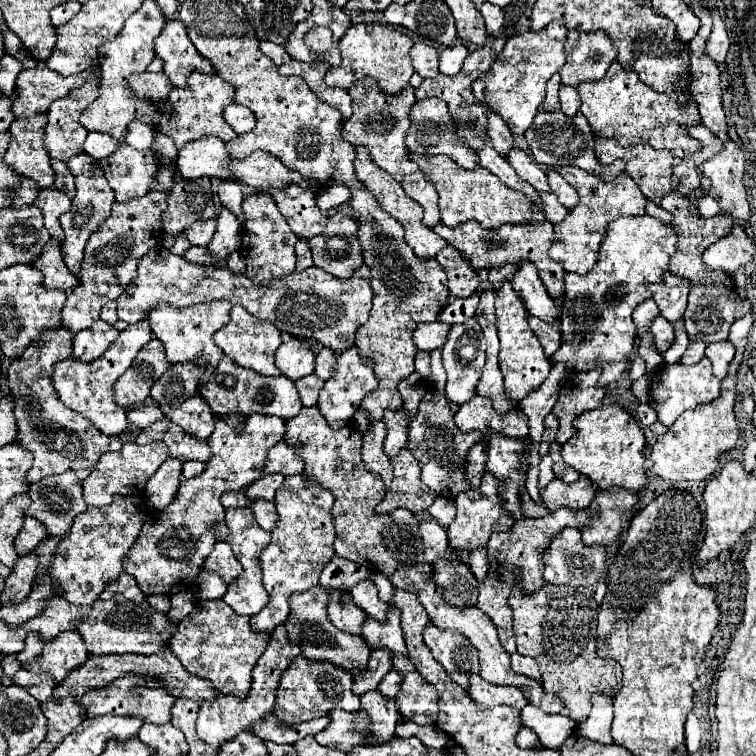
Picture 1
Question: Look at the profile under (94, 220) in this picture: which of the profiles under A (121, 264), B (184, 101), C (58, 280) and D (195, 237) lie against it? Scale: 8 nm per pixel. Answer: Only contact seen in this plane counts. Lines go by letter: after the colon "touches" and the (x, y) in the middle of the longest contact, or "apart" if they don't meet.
A: touches (89, 237)
B: apart
C: touches (65, 263)
D: apart

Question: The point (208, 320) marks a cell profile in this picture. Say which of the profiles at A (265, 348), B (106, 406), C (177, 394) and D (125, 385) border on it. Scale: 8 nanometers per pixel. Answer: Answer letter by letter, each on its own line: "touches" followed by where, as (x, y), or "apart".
A: touches (218, 330)
B: touches (150, 325)
C: touches (195, 364)
D: touches (163, 349)

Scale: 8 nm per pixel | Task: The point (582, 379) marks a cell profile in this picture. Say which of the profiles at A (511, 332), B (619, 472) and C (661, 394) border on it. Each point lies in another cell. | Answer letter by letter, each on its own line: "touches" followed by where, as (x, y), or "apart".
A: apart
B: touches (574, 419)
C: apart

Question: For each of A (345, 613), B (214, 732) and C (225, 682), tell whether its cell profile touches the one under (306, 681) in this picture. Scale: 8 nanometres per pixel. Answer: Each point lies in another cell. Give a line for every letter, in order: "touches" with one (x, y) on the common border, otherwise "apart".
A: apart
B: touches (278, 680)
C: apart

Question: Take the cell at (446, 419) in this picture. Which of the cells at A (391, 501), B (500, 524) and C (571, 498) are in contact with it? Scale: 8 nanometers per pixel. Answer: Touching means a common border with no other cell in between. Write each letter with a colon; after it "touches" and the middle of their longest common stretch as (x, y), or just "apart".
A: touches (420, 471)
B: touches (462, 492)
C: apart

